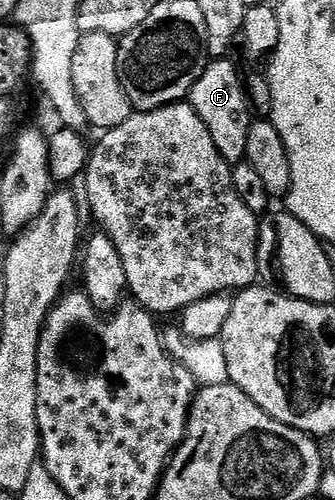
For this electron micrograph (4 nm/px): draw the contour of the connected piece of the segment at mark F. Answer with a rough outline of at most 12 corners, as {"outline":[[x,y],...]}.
{"outline":[[216,58],[190,103],[230,165],[254,113],[231,59]]}

